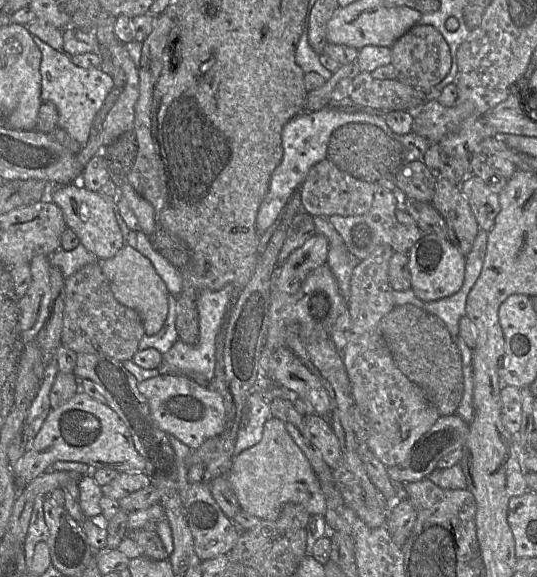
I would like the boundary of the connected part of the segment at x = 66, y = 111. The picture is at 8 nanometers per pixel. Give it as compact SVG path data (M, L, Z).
M33 36L33 40L42 53L40 64L42 100L50 101L56 106L59 115L58 128L65 130L77 142L86 144L93 119L114 86L112 77L100 68L82 68L75 65L71 56L54 49L37 36Z

